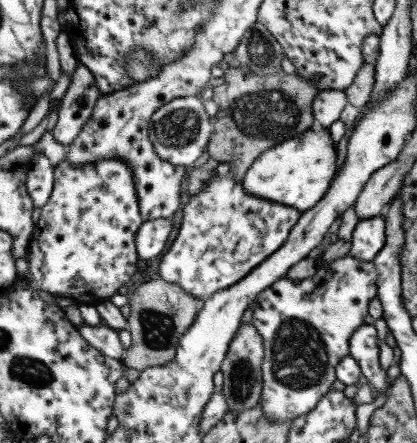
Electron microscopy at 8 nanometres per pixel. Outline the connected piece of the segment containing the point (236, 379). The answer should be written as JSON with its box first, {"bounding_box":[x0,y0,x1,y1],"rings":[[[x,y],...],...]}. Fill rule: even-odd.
{"bounding_box":[220,324,264,411],"rings":[[[241,324],[234,338],[229,344],[226,358],[222,362],[220,372],[223,373],[223,388],[228,411],[244,411],[256,405],[263,392],[262,363],[264,360],[264,341],[254,324]]]}

